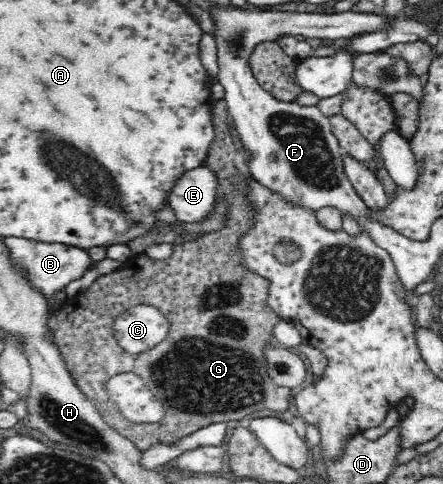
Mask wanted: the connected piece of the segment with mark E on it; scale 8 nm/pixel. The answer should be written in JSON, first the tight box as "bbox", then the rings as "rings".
{"bbox":[165,166,217,223],"rings":[[[205,166],[181,173],[173,189],[165,195],[165,205],[175,214],[178,223],[193,223],[207,217],[217,205],[215,172]]]}

